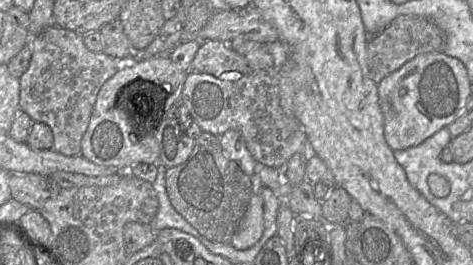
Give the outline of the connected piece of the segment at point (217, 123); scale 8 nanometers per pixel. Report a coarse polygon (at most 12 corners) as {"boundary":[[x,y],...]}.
{"boundary":[[201,42],[180,104],[238,131],[258,163],[316,155],[280,105],[278,69]]}

